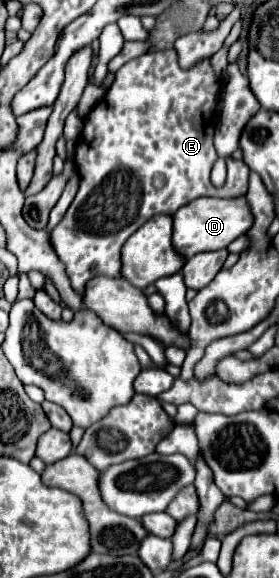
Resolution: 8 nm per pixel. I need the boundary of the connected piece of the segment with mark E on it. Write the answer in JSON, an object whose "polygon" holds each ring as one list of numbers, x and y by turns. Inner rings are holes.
{"polygon":[[163,50,163,52,147,52,139,58,129,60,125,66,121,66,115,74,115,82,109,88,107,96,91,110,91,114,85,120,85,128,81,134,81,140,77,142,77,154,75,154,75,164,79,168,79,192,75,196,75,200,71,202,67,214,63,216,63,220,49,232,49,242,57,254,57,258,65,264,65,274,71,280,71,286,77,290,77,294,83,294,85,282,89,282,89,278,93,276,119,276,121,272,121,246,127,242,127,238,141,228,141,224,145,224,149,218,153,218,155,214,169,214,173,216,181,206,185,206,187,202,201,198,201,196,213,196,213,198,241,198,247,194,247,182,249,182,249,168,245,166,243,160,233,160,227,158,227,180,223,186,213,186,211,184,211,170,213,164,217,160,217,150,213,146,213,132,215,132,215,112,217,112,217,98,219,98,219,84,217,78,213,74,211,62,199,62,197,66,193,66,193,70,181,70,177,64,177,52,175,50],[155,176,163,176,165,184,161,188,153,186,153,178]]}

